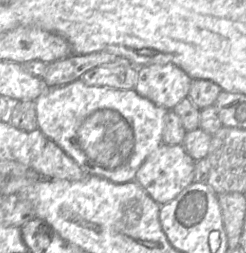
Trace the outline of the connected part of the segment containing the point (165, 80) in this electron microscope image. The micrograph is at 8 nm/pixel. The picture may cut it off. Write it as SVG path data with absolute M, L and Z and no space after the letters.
M151 64L138 68L135 91L158 106L172 110L188 97L192 78L175 64Z

